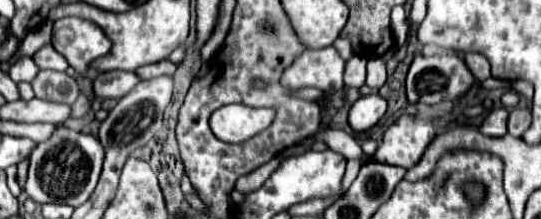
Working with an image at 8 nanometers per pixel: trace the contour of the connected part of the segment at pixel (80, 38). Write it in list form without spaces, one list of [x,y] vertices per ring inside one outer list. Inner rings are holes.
[[[65,17],[53,23],[51,45],[69,61],[77,73],[89,73],[91,63],[111,51],[103,29],[79,17]]]

